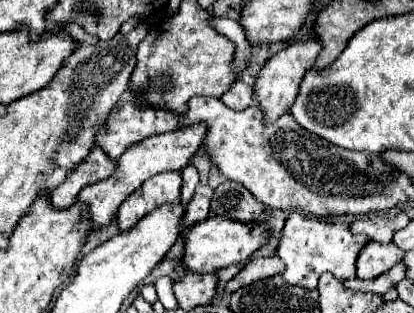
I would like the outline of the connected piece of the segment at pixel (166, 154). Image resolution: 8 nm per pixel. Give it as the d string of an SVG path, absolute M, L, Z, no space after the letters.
M190 125L190 129L176 129L172 133L164 133L164 135L154 135L148 137L132 147L128 147L120 159L116 159L116 171L102 181L96 181L92 185L86 185L78 197L76 203L84 203L88 205L88 219L92 221L92 227L106 227L110 225L112 217L116 217L120 203L130 197L146 179L164 173L164 171L180 171L188 165L188 159L196 153L196 149L202 145L204 141L204 133L206 133L206 125Z

